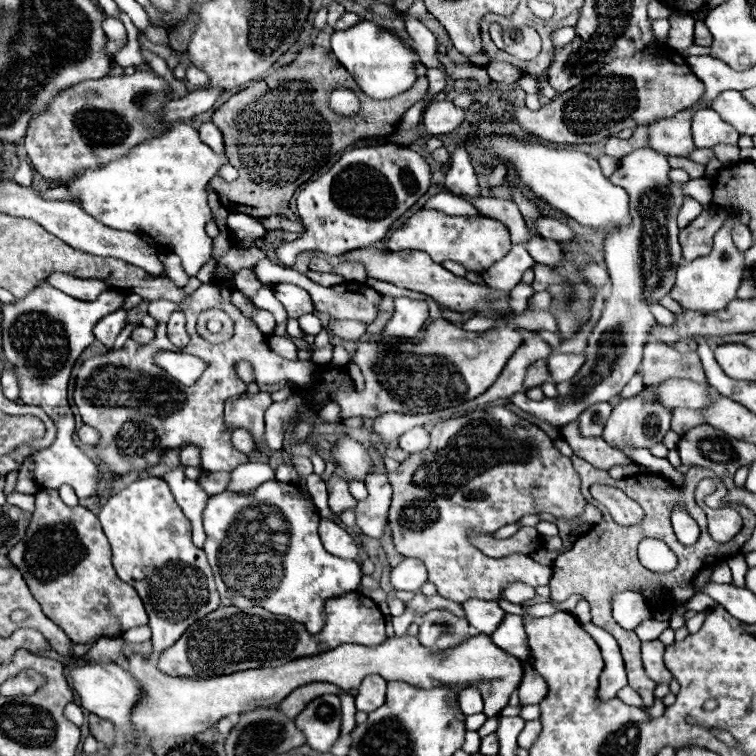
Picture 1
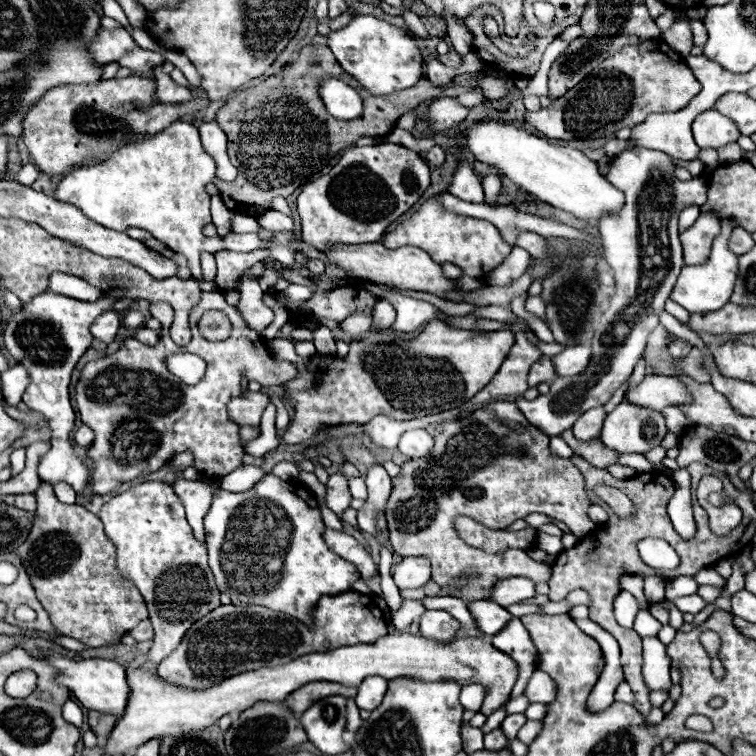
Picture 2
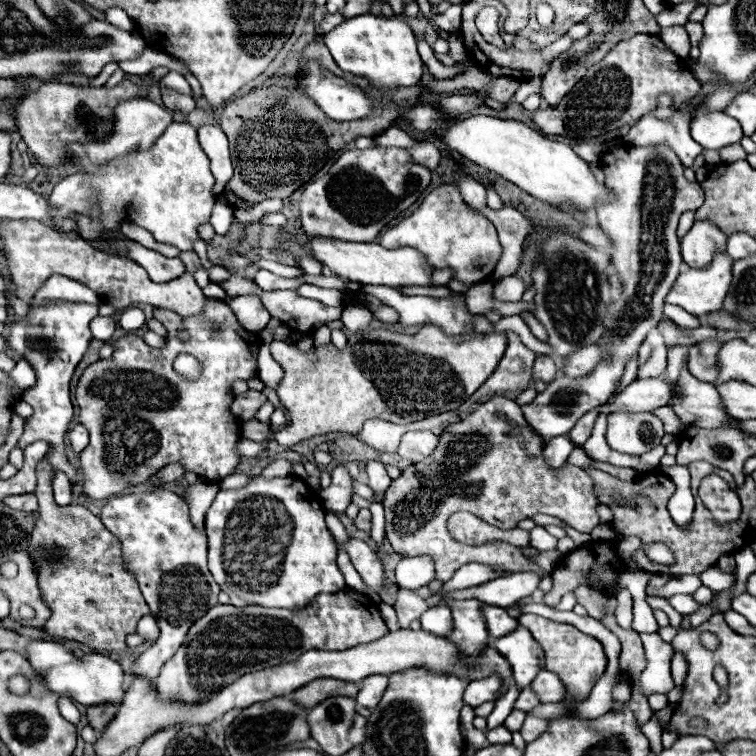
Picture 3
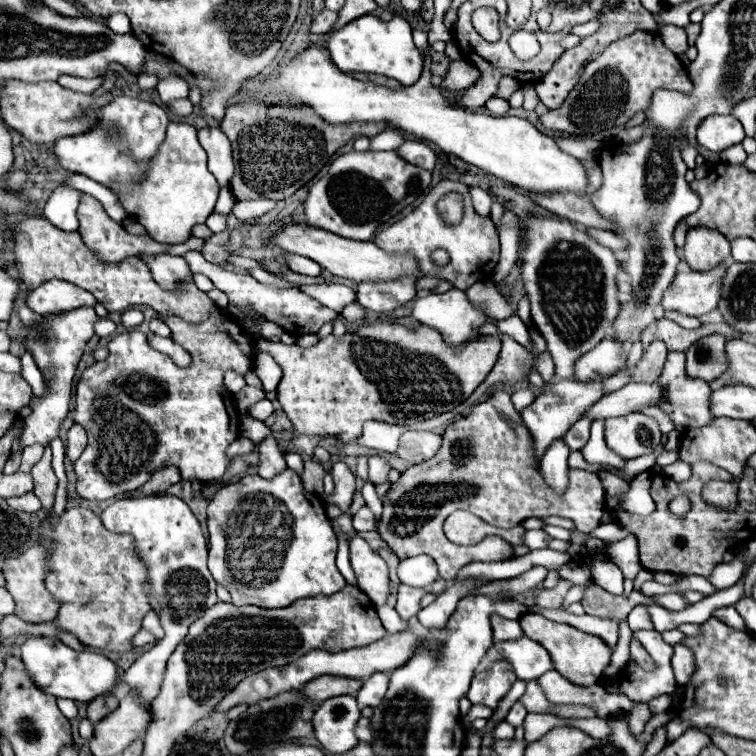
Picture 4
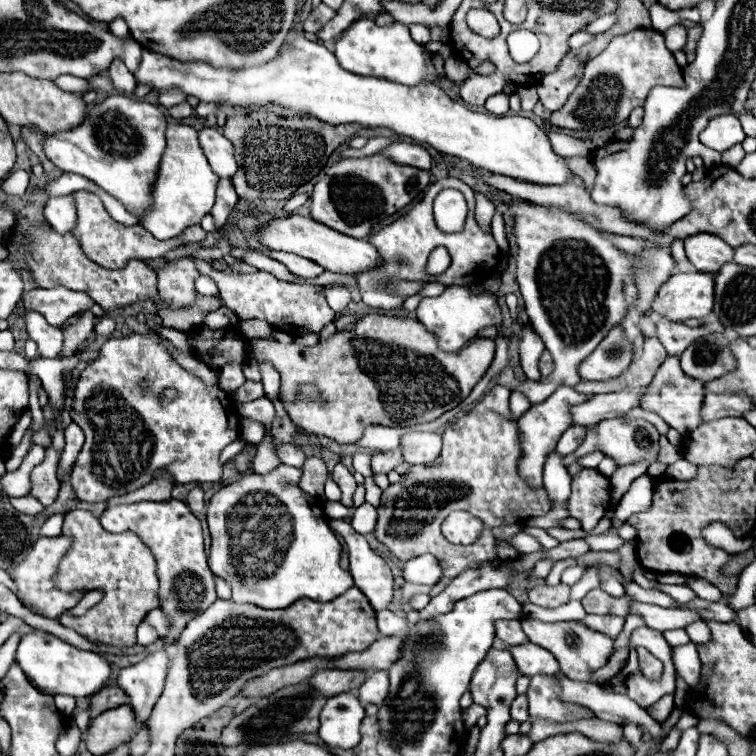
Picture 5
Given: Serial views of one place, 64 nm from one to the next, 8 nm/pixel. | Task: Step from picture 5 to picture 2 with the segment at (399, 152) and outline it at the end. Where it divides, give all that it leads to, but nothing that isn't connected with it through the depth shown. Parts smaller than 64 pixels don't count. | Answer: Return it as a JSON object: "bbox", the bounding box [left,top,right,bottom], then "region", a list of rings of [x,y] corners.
{"bbox":[420,146,444,166],"region":[[[434,146],[430,152],[422,152],[420,154],[428,164],[434,164],[434,166],[440,166],[444,164],[444,150],[440,146]]]}

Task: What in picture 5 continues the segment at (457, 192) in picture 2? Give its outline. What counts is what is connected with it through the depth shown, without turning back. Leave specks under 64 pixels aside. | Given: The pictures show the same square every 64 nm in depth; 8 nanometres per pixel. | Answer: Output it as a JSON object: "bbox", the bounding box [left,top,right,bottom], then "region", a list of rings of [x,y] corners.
{"bbox":[476,192,494,228],"region":[[[476,192],[476,220],[482,224],[482,228],[490,228],[490,220],[494,216],[494,204],[480,192]]]}

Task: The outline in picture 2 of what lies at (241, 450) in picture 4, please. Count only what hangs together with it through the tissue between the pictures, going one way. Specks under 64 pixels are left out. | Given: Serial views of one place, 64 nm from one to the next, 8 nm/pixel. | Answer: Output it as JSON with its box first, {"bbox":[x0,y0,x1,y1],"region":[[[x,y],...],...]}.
{"bbox":[246,404,280,456],"region":[[[270,404],[262,414],[260,436],[248,444],[246,452],[252,456],[264,456],[266,452],[278,448],[278,444],[280,444],[280,436],[276,432],[276,406]]]}

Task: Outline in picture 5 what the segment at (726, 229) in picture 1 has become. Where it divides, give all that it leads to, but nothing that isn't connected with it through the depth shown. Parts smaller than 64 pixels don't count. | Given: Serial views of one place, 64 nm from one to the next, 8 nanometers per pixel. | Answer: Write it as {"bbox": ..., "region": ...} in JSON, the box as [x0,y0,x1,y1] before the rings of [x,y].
{"bbox":[654,272,716,322],"region":[[[716,272],[674,274],[658,292],[654,310],[672,322],[702,318],[714,308],[714,278]]]}

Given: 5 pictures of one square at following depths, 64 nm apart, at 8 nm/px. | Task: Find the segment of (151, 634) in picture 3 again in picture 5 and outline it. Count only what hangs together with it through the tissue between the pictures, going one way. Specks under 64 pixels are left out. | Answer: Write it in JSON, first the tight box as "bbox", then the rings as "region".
{"bbox":[146,610,168,638],"region":[[[150,610],[150,612],[146,614],[146,622],[148,622],[150,626],[154,626],[154,628],[156,628],[156,632],[158,632],[158,636],[160,636],[160,638],[164,638],[164,636],[166,636],[168,620],[166,620],[166,616],[162,614],[162,610]]]}

